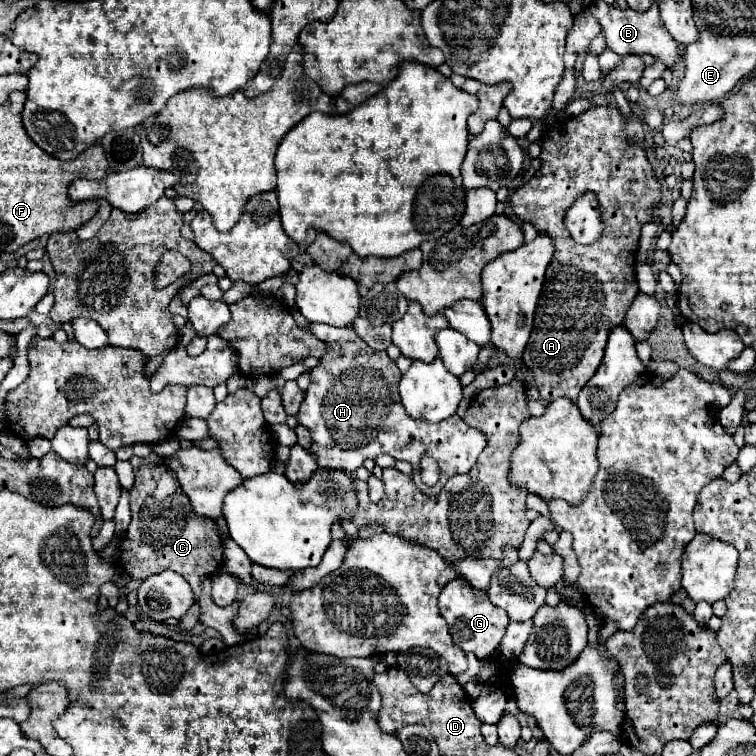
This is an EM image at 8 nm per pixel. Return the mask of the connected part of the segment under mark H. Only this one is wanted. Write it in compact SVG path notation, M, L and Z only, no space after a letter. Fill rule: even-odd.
M310 324L310 330L324 342L330 342L332 350L336 350L336 354L326 354L312 370L310 388L306 390L300 412L296 414L298 422L312 434L312 452L320 468L342 468L354 472L368 458L376 460L380 454L390 454L398 460L408 460L414 466L412 478L416 486L426 496L436 496L448 478L464 474L476 464L486 446L484 434L470 428L458 416L438 424L408 416L398 396L402 372L386 352L372 350L358 338L352 326L332 328L328 324ZM340 350L348 356L348 366L336 366L336 362L332 362L332 358L340 358ZM424 456L432 456L438 462L440 480L434 486L424 484L420 478L420 462Z

